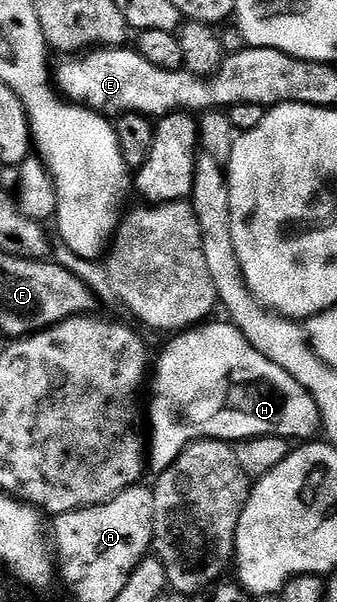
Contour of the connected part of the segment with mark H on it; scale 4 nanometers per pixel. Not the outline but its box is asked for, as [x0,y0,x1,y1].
[147,322,321,473]

